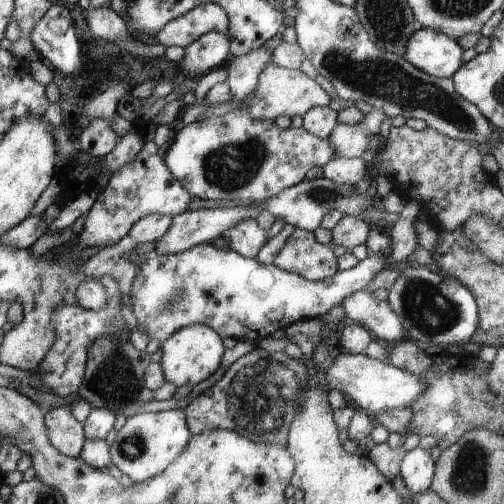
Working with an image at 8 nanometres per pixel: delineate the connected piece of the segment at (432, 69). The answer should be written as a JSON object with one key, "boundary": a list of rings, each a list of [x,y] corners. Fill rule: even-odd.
{"boundary":[[[417,29],[408,40],[403,58],[434,78],[451,78],[465,64],[457,39],[431,29]]]}

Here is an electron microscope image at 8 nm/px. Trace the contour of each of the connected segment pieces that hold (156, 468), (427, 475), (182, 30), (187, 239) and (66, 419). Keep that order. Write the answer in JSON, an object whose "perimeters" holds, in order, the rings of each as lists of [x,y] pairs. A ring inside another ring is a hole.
{"perimeters":[[[[184,408],[176,410],[165,410],[164,412],[142,412],[128,418],[126,424],[116,432],[116,438],[110,445],[111,462],[114,462],[123,474],[127,474],[132,482],[145,482],[155,478],[158,474],[164,473],[181,454],[188,448],[193,438],[189,422]]],[[[418,446],[407,452],[400,464],[399,476],[411,494],[425,492],[432,485],[436,466],[431,452]]],[[[208,2],[205,5],[196,6],[190,13],[182,14],[182,17],[174,18],[163,30],[158,30],[156,40],[158,44],[166,48],[180,46],[186,49],[200,36],[216,30],[225,34],[228,31],[229,19],[226,10],[218,4]]],[[[249,203],[248,206],[226,206],[226,208],[198,208],[198,210],[186,210],[181,214],[175,215],[172,220],[172,226],[156,243],[156,248],[153,253],[157,255],[177,254],[184,252],[194,246],[211,243],[213,239],[222,237],[230,228],[234,228],[236,224],[240,224],[242,220],[256,218],[260,212],[258,203]]],[[[71,404],[62,408],[45,411],[45,426],[48,428],[49,442],[61,454],[79,458],[85,444],[83,425],[72,415]]]]}

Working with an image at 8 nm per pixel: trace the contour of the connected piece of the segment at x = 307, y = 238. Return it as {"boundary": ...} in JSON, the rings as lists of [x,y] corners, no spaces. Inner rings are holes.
{"boundary":[[[294,229],[273,264],[313,282],[325,281],[339,272],[332,248],[317,242],[312,231]]]}

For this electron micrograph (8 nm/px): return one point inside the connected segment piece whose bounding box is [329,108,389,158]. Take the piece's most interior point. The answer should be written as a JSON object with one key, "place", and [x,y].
{"place":[349,141]}

